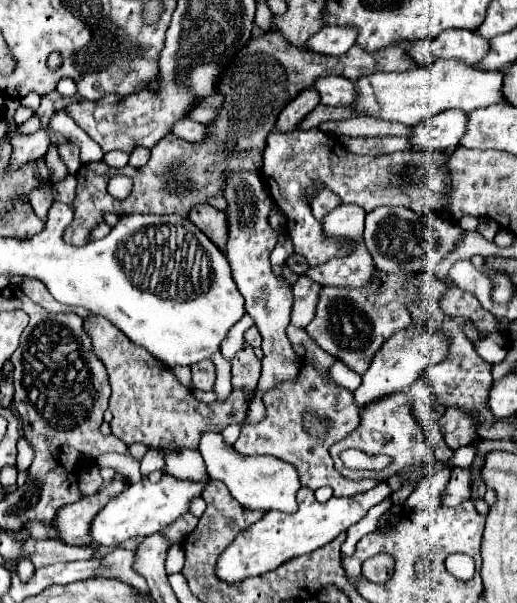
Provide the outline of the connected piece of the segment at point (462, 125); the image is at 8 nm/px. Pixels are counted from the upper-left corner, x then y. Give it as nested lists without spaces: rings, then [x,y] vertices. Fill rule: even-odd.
[[[447,110],[433,118],[425,118],[423,122],[411,128],[411,150],[439,150],[449,152],[459,146],[467,130],[467,114],[461,110]]]

